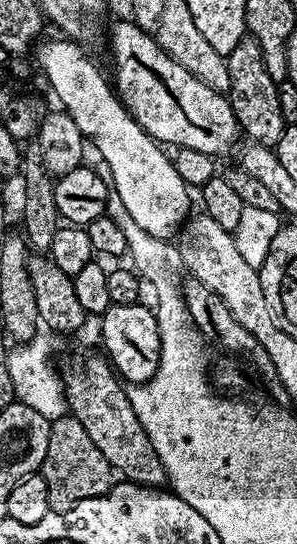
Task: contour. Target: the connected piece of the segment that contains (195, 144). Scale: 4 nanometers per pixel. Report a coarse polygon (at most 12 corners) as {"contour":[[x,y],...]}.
{"contour":[[129,19],[109,33],[121,104],[165,147],[227,152],[228,96]]}

